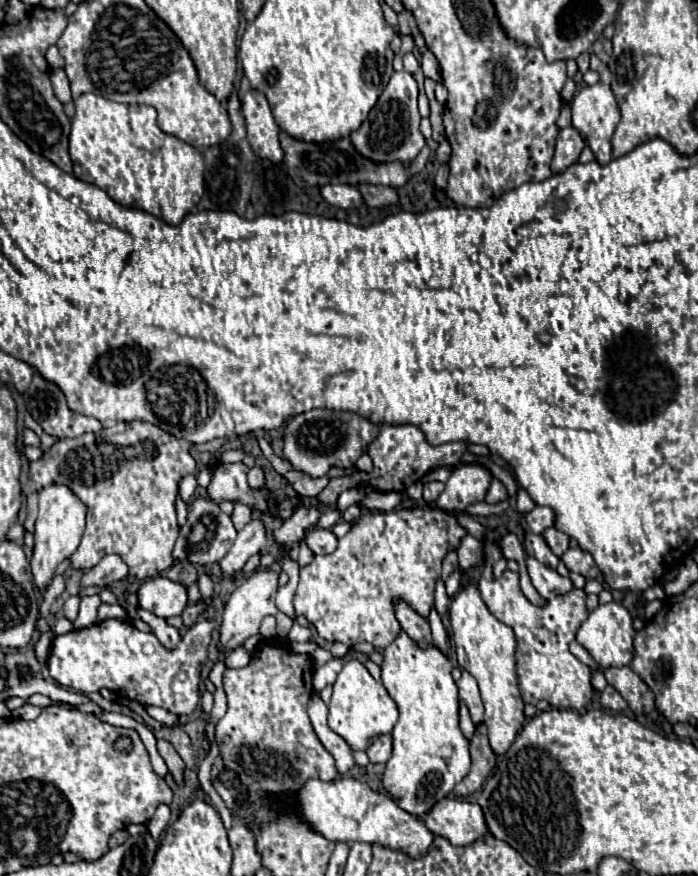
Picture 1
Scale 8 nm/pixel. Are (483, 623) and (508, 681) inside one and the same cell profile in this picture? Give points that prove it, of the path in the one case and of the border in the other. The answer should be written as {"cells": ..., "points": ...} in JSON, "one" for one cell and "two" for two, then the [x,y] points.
{"cells":"one","points":[[492,653]]}

